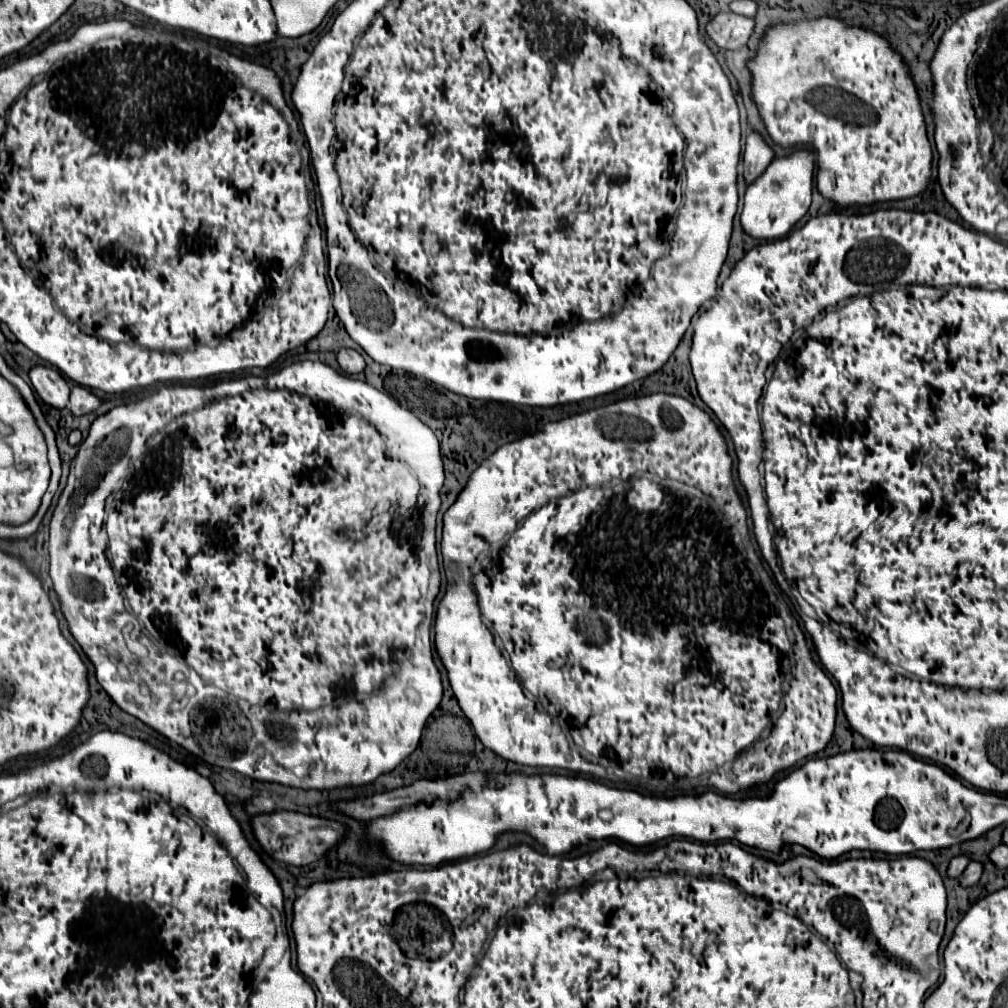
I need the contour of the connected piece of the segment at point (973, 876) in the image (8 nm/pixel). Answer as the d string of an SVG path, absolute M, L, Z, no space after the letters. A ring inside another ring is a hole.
M973 860L967 868L965 868L965 872L961 874L961 884L963 886L973 886L979 878L981 878L981 874L983 874L983 864L981 862L977 862L977 860Z

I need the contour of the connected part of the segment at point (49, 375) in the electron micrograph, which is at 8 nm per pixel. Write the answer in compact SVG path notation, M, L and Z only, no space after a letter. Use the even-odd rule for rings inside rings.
M35 366L29 372L37 396L53 408L65 408L71 394L69 380L51 366Z

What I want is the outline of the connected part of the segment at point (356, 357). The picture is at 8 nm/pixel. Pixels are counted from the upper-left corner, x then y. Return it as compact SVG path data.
M341 348L337 352L337 362L339 362L341 370L347 374L357 374L365 368L365 360L361 358L361 354L357 350L351 350L351 348Z

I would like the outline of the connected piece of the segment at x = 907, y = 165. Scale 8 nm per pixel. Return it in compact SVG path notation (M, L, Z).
M821 18L811 22L797 22L797 24L779 24L773 30L767 32L765 40L759 46L759 54L753 62L749 62L749 68L753 72L753 100L759 106L759 112L767 124L769 136L785 146L785 148L811 148L817 154L817 188L819 192L837 202L839 206L849 204L871 204L871 202L885 202L885 200L901 200L915 196L925 190L929 176L931 176L931 146L925 134L925 122L919 106L917 88L909 76L907 66L901 62L901 56L891 50L891 46L877 34L861 30L861 28L849 28L841 20L835 18Z

